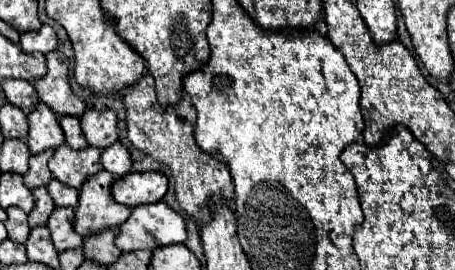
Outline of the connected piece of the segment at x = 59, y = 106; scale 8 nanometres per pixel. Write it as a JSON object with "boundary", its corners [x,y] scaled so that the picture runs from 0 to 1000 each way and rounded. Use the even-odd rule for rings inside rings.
{"boundary":[[[110,189],[101,196],[101,219],[105,219],[105,270],[75,300],[88,367],[123,426],[180,426],[189,411],[189,389],[154,330],[145,204],[136,189]]]}

